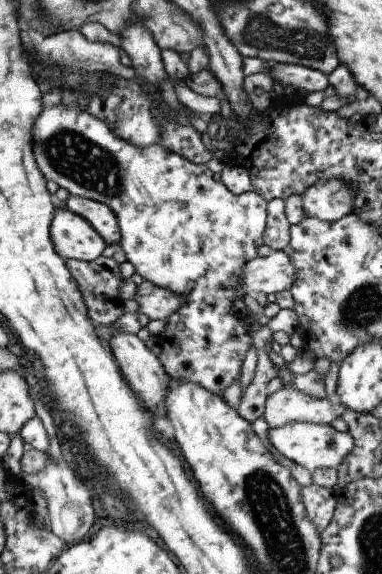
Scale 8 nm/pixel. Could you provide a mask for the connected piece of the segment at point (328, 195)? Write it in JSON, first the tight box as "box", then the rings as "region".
{"box":[303,178,355,222],"region":[[[339,178],[317,181],[305,191],[303,204],[307,217],[335,222],[355,210],[353,188]]]}

